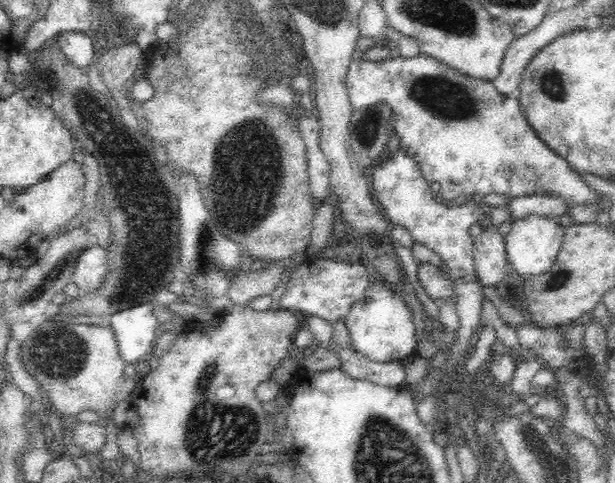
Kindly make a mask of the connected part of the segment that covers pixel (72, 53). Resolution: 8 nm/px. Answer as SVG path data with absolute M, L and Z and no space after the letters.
M64 32L54 39L58 40L62 53L76 68L86 71L96 60L97 47L90 33Z

